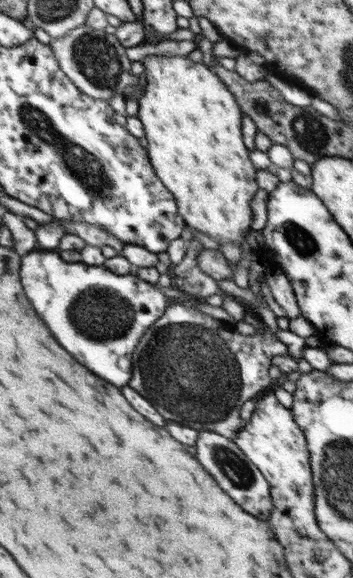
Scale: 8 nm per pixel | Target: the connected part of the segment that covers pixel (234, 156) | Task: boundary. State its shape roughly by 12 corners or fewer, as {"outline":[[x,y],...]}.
{"outline":[[188,56],[142,61],[137,117],[186,225],[241,247],[242,109]]}

